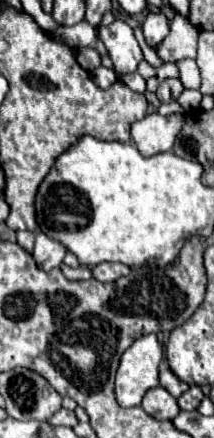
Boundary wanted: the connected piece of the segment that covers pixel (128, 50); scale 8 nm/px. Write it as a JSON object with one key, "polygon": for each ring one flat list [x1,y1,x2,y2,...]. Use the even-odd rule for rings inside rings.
{"polygon":[[115,20,113,24,99,26,97,30,115,64,115,72,135,72,137,64,143,60,143,52,133,28,123,20]]}

